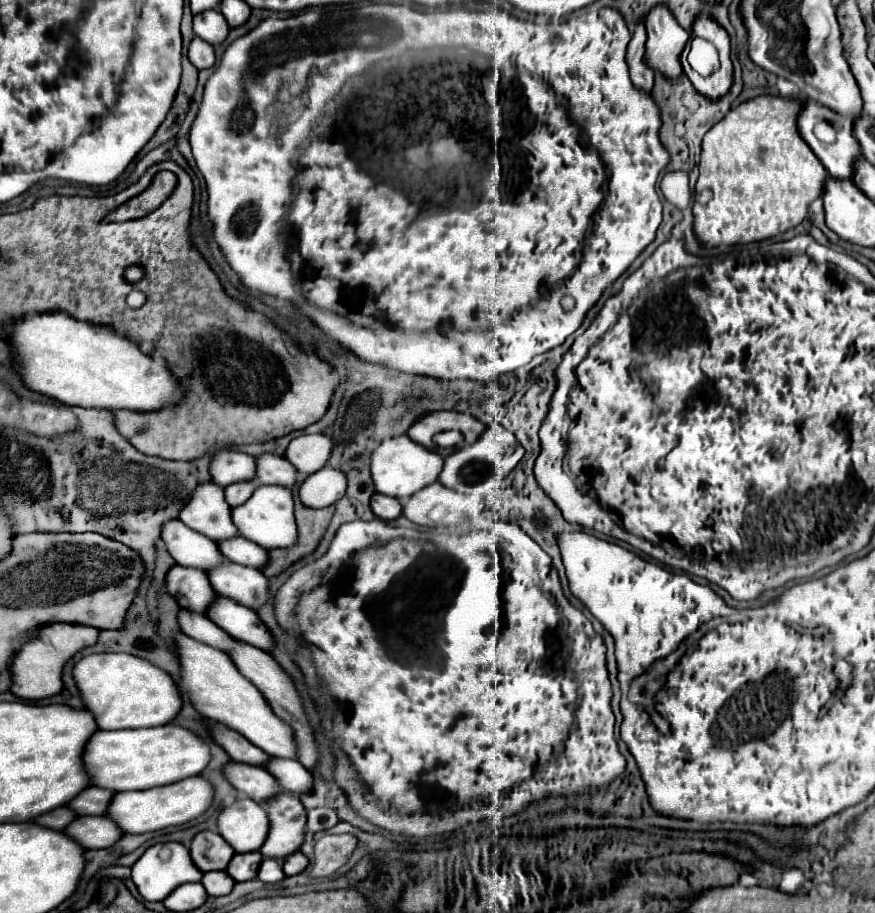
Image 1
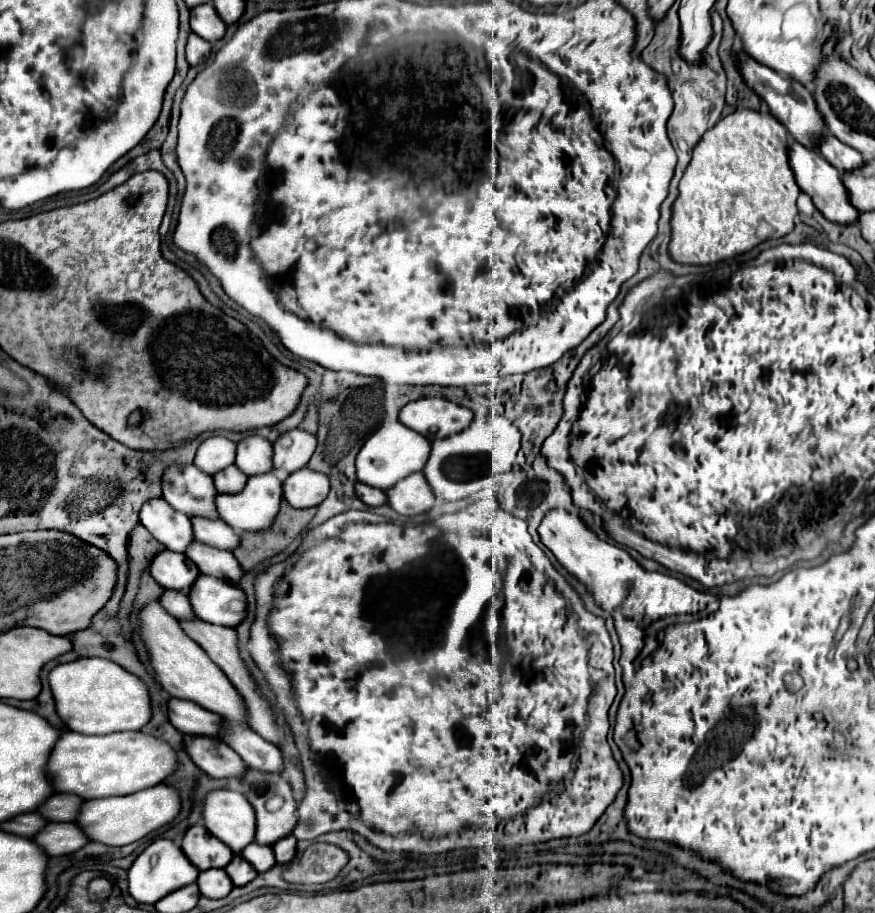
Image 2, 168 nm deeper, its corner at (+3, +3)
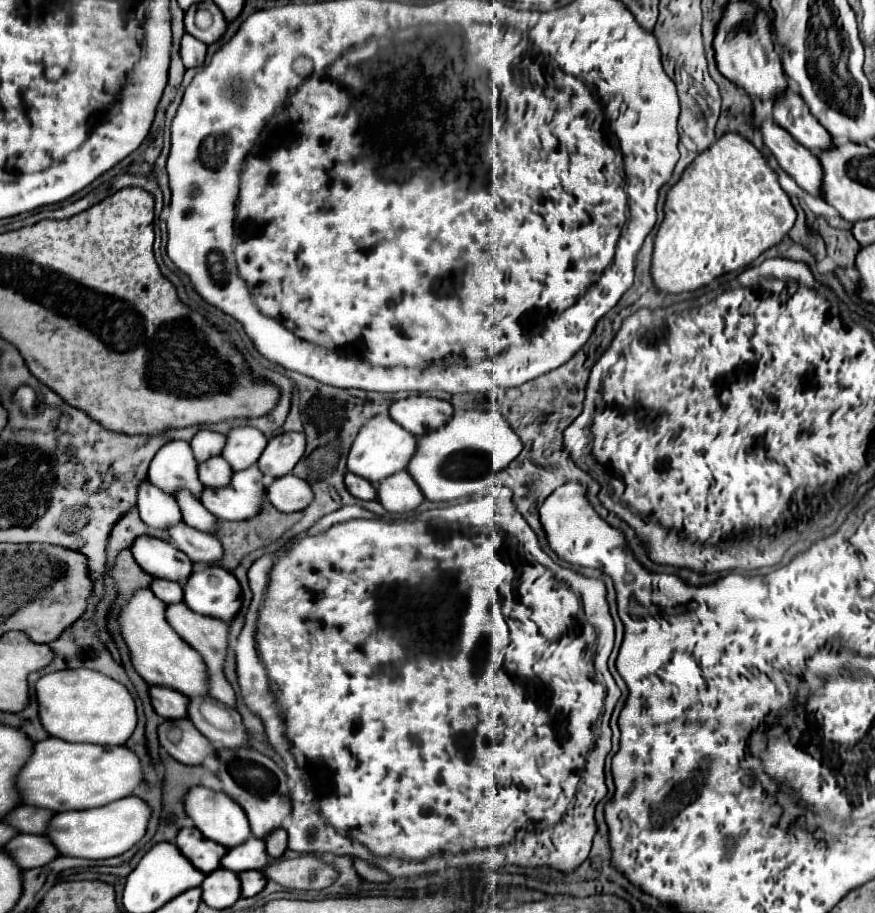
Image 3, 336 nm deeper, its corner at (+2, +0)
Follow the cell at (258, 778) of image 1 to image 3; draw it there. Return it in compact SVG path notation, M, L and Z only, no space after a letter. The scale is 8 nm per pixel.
M189 718L165 720L157 728L159 744L183 764L201 764L207 754L215 754L211 742L193 726Z

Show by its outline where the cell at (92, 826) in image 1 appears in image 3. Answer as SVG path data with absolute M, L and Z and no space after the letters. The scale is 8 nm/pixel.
M17 834L3 846L3 850L13 858L13 862L21 870L45 866L59 856L59 852L49 844L45 836L35 834Z

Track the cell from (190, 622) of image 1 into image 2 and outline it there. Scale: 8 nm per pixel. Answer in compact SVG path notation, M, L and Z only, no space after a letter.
M166 591L166 595L162 595L160 605L162 605L172 617L176 617L178 621L192 621L192 619L196 619L188 597L182 595L182 593L178 593L178 591Z

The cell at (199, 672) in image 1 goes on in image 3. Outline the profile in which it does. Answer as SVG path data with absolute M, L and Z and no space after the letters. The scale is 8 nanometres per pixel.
M149 588L135 590L131 600L121 610L119 628L121 628L123 640L127 642L127 648L131 654L131 664L135 666L139 676L149 684L163 684L163 686L183 692L185 696L207 696L207 684L203 682L203 662L199 662L199 654L195 654L195 650L191 650L191 646L187 646L179 638L179 634L175 634L175 630L171 630L171 626L167 626L167 620L163 618L163 610L165 610L165 604L159 602L159 598L155 598L155 594L151 594Z

